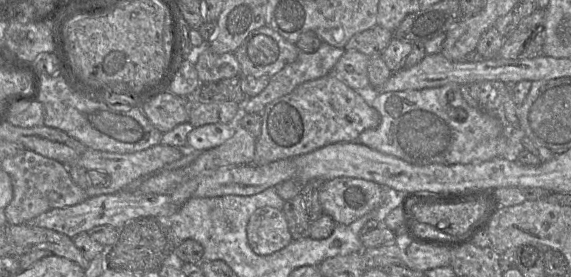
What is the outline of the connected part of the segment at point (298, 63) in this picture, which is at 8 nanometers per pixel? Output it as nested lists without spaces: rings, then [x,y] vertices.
[[[322,42],[319,49],[313,53],[300,50],[294,62],[285,65],[269,78],[268,86],[261,93],[246,98],[242,111],[261,113],[269,103],[289,94],[303,82],[333,73],[336,63],[344,52],[344,48],[334,47],[326,42]]]

